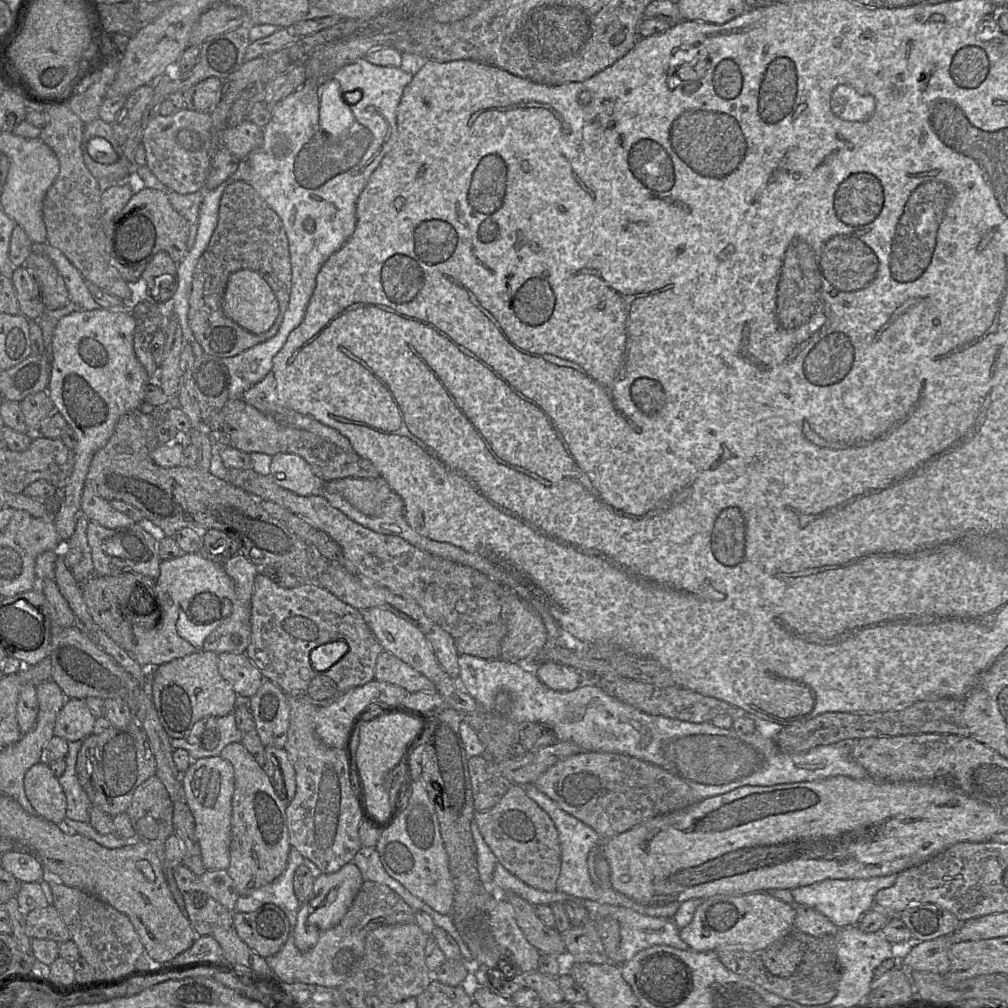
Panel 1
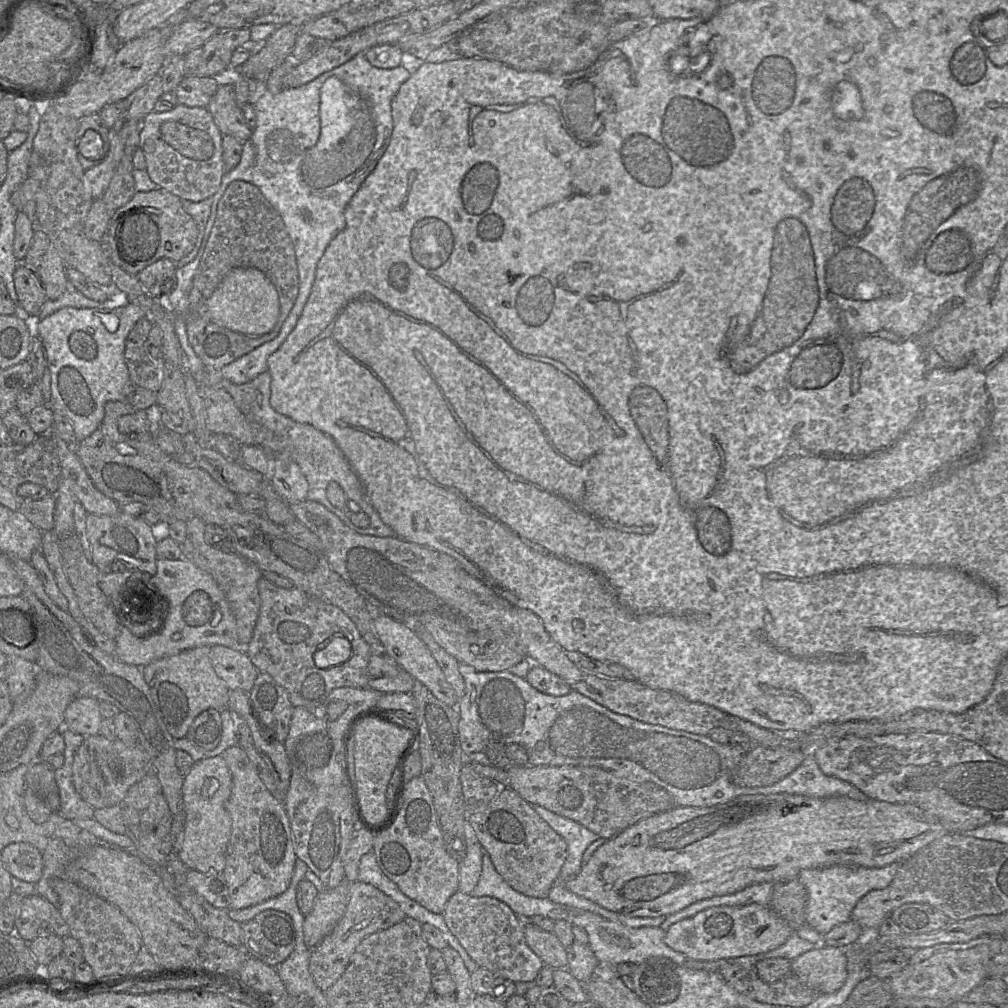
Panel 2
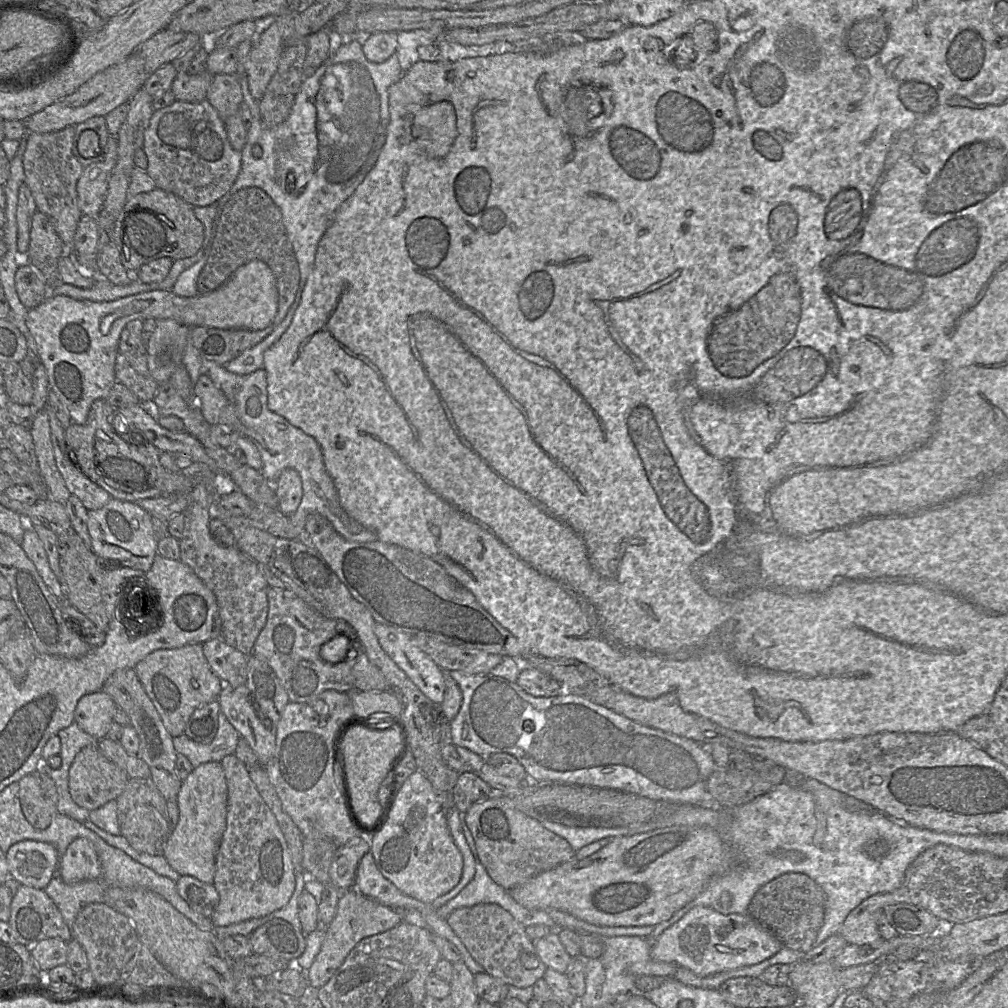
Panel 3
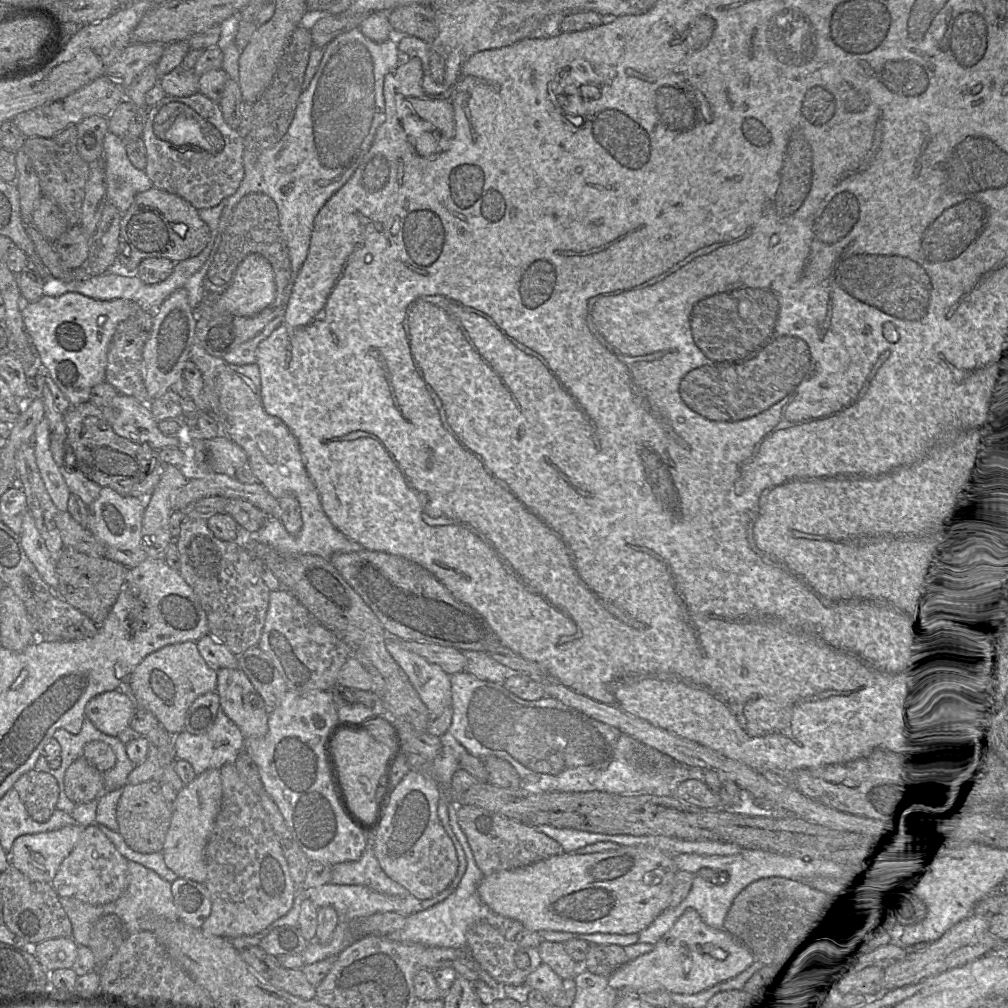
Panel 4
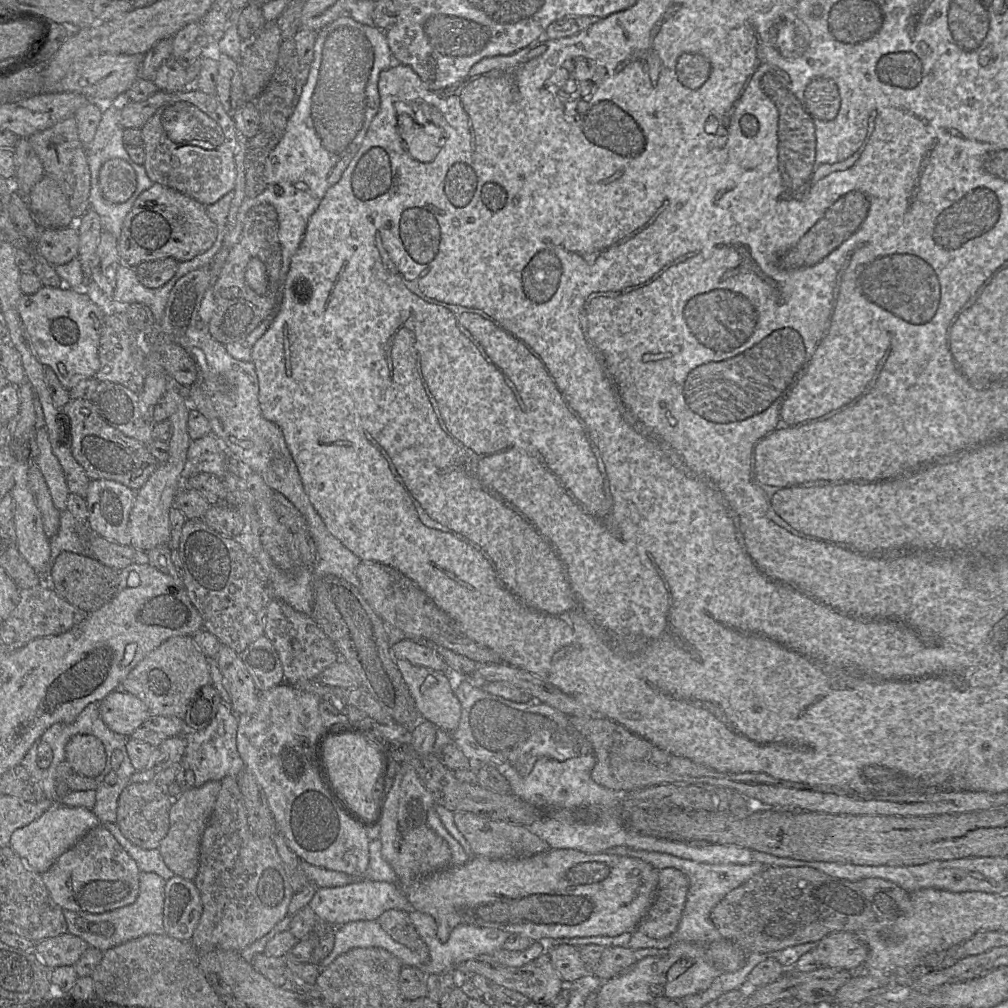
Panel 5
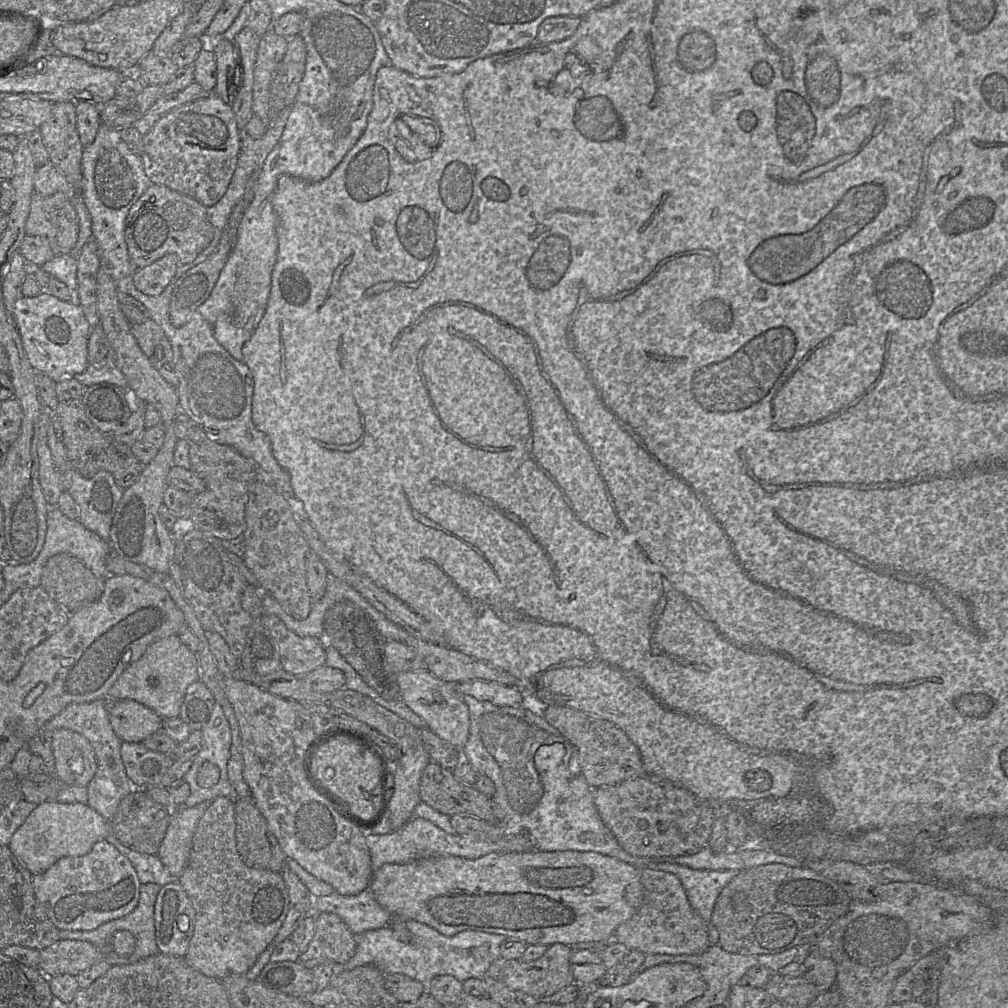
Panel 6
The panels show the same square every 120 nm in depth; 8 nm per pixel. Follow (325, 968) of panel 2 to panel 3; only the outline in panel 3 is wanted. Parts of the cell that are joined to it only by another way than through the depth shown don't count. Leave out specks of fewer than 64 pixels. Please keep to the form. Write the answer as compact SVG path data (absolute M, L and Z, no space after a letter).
M351 887L342 891L336 915L326 927L326 936L321 950L306 971L308 983L317 989L324 986L362 939L385 932L397 926L401 921L399 911L364 896L356 888Z

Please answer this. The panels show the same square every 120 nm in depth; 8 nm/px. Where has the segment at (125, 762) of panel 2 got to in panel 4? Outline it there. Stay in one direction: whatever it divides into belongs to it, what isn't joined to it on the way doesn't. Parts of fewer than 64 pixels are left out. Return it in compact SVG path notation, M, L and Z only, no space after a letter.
M84 757L77 758L64 774L66 796L76 804L97 799L105 791L103 776Z

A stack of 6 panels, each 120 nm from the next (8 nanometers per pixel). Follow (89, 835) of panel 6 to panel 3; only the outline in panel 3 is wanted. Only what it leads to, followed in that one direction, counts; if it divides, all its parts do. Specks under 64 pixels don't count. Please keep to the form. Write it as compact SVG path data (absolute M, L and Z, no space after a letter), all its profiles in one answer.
M36 840L14 843L6 853L10 877L21 885L42 890L57 874L59 860L52 844Z

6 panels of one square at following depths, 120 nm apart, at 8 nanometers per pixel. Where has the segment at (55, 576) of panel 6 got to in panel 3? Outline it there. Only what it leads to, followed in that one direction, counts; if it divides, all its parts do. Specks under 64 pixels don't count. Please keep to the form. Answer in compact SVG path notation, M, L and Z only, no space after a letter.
M74 530L58 536L58 561L67 584L68 603L84 614L104 633L108 630L118 605L118 609L122 613L123 588L127 579L142 577L145 574L143 571L131 567L104 568L99 563L99 557L85 545Z

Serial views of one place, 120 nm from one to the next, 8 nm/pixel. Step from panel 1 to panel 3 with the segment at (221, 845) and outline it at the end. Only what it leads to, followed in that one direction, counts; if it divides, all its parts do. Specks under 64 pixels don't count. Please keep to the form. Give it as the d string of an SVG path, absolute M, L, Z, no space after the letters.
M221 762L200 764L182 782L177 795L179 820L165 844L163 856L181 876L189 875L204 883L212 884L215 875L215 857L226 828L227 784Z

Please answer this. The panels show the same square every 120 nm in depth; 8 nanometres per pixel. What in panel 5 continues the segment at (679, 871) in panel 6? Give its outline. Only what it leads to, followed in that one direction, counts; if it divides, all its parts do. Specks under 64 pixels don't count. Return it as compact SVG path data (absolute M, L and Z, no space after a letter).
M624 846L612 847L604 852L605 854L632 857L651 864L657 870L664 868L675 868L683 872L689 879L687 900L682 918L676 931L669 937L655 939L646 934L634 930L628 947L633 950L641 948L668 948L678 942L693 942L699 944L710 944L722 939L721 934L710 918L713 908L732 890L747 882L750 878L761 872L766 866L752 862L748 865L739 864L706 864L688 859L679 858L670 854L659 852L648 852L645 850L634 850Z

